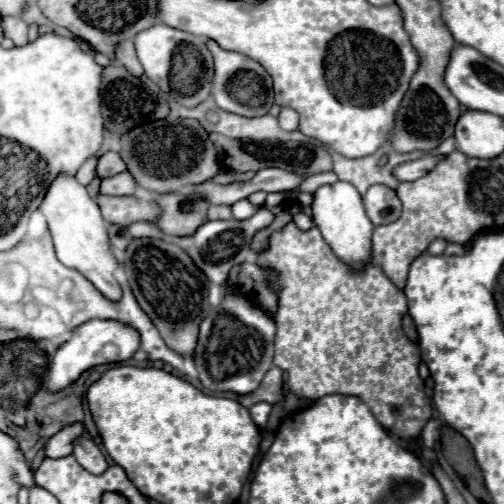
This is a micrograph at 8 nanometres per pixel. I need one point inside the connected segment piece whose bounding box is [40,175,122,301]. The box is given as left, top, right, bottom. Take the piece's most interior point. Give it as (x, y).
(79, 232)

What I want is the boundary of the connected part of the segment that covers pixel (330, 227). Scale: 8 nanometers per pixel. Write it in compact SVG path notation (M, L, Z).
M336 181L332 185L320 187L314 193L312 217L314 217L314 223L320 229L322 237L336 253L336 257L342 263L346 263L352 271L362 271L370 263L374 225L372 225L372 221L368 221L368 215L362 205L362 197L354 185L348 185L344 181Z

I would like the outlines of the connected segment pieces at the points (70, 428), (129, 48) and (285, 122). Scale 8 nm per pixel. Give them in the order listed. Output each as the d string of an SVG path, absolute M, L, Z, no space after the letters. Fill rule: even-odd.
M72 423L66 425L62 431L58 431L54 437L48 439L46 443L46 457L58 459L58 457L66 457L72 453L72 445L76 443L76 437L82 437L84 433L84 423Z
M122 41L118 47L116 47L116 59L120 65L124 65L134 77L140 77L144 73L138 57L136 57L136 49L134 49L134 43L132 41Z
M284 107L284 109L280 111L278 121L280 121L280 127L282 127L284 131L294 131L294 129L298 129L298 113L296 113L294 109Z

